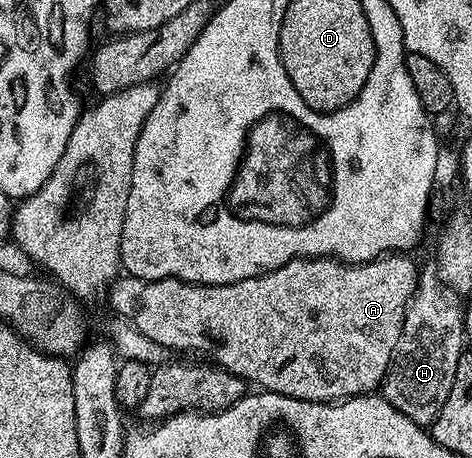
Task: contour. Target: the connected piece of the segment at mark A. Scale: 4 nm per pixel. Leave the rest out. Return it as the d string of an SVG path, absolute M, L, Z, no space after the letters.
M391 253L382 255L379 259L369 259L367 263L347 263L341 259L329 257L315 257L313 259L293 259L280 269L269 271L266 275L257 275L244 281L225 283L224 285L199 285L185 283L182 279L137 279L134 275L119 274L118 278L108 288L108 300L113 314L120 319L134 323L144 337L156 341L156 345L164 345L171 352L174 351L203 351L211 355L213 362L245 379L247 384L257 386L264 391L275 391L284 397L296 397L313 403L336 403L343 399L355 399L357 395L369 395L377 392L386 377L386 370L390 368L390 359L394 356L396 341L400 337L400 329L404 325L406 306L414 291L418 288L420 267L410 260L406 253Z

